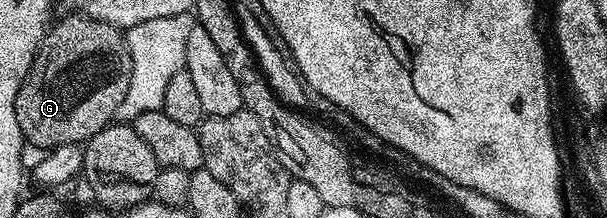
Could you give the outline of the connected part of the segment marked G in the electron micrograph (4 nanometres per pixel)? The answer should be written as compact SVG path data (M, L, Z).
M75 16L57 20L45 32L34 63L18 91L16 114L20 130L24 132L25 142L29 146L37 145L40 151L87 143L98 131L113 124L122 99L126 99L126 87L130 87L130 51L125 34L105 21Z

